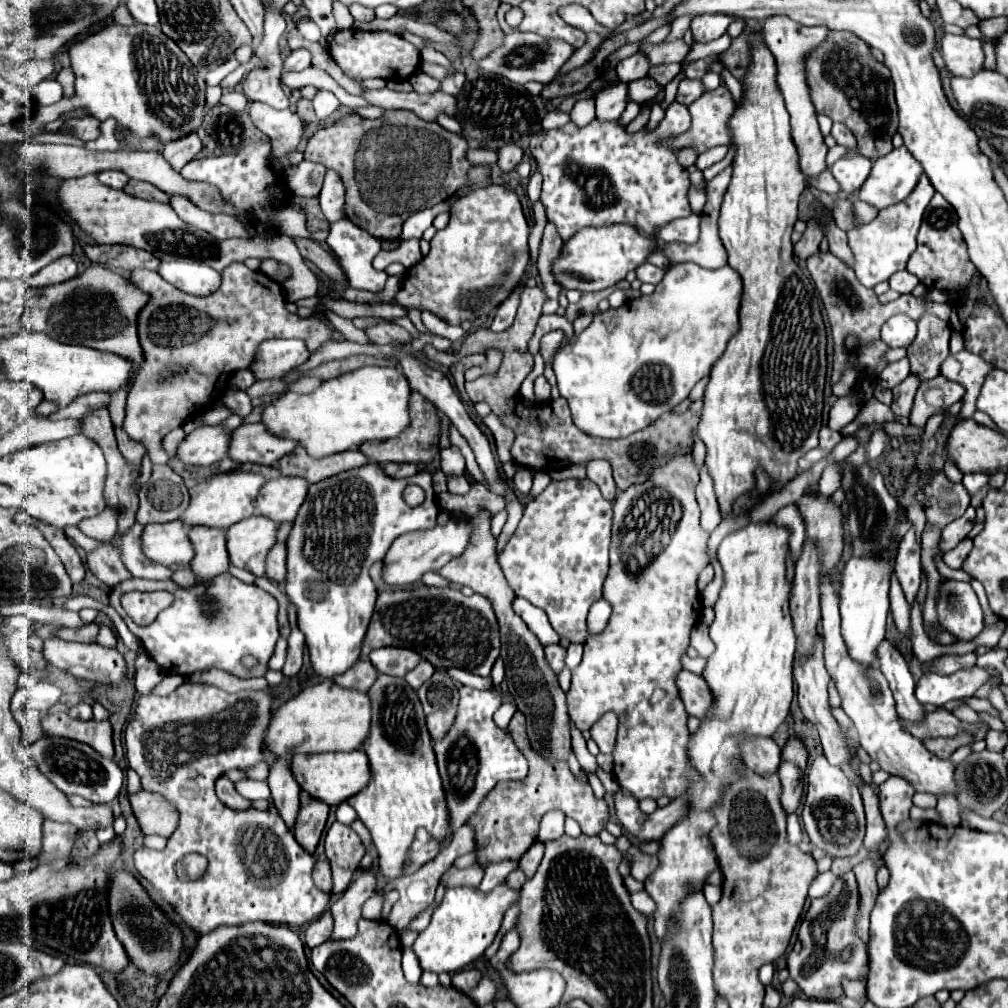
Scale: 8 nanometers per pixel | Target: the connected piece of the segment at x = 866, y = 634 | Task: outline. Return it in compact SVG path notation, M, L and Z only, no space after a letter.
M850 558L840 572L840 616L842 638L848 648L848 656L864 668L876 666L876 650L884 640L888 618L888 566L876 562L876 558Z

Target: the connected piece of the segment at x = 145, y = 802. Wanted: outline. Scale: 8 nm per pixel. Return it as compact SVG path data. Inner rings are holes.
M142 790L138 794L130 794L130 804L144 834L160 834L168 838L178 828L180 814L164 796Z

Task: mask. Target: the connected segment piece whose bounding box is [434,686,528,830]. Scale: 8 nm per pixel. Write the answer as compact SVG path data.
M468 686L460 688L460 704L456 720L448 734L434 742L436 762L444 782L448 806L452 812L452 828L460 828L480 806L484 794L492 790L502 780L522 780L528 774L528 762L512 742L506 730L500 730L492 716L502 706L504 696L498 688L494 690L474 690Z

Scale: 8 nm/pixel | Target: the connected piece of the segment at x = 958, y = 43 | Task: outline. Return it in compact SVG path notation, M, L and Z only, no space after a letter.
M944 34L940 42L940 54L944 58L946 70L954 76L970 78L978 70L982 70L984 52L982 42L968 36L952 36Z

